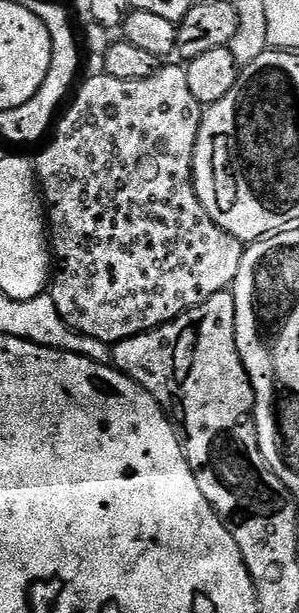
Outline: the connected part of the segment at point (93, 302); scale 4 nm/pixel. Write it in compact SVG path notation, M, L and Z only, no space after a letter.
M171 64L167 68L166 65L160 67L159 71L149 78L129 82L121 82L121 78L113 78L106 74L98 75L91 76L83 85L82 83L78 85L79 93L77 88L74 93L75 101L74 96L70 101L71 109L58 117L57 127L50 137L51 145L39 157L34 157L33 163L35 179L39 182L41 199L45 205L45 219L49 225L49 248L53 253L53 275L49 280L51 301L57 306L57 314L61 314L61 318L74 332L102 344L114 346L122 340L129 339L130 336L140 336L142 332L151 332L162 324L168 324L170 320L177 319L182 312L201 306L206 300L213 298L213 294L228 291L235 283L237 270L241 270L245 246L237 238L221 230L221 226L217 226L213 218L209 218L205 206L201 206L195 189L191 167L204 109L189 90L186 67L178 68L177 65Z

